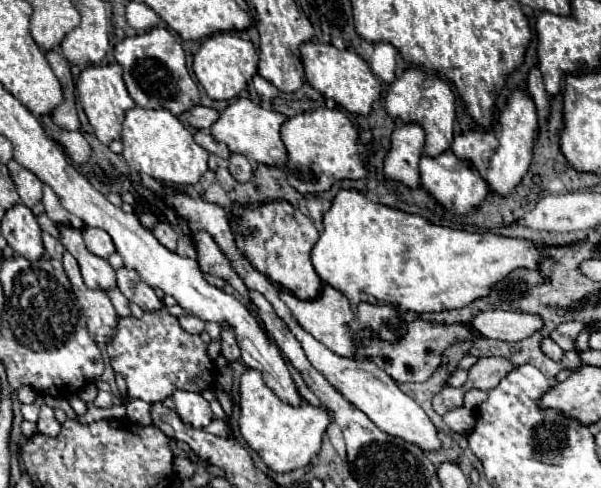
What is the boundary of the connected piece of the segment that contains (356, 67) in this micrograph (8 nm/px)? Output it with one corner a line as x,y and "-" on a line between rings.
307,42
299,48
299,52
305,66
305,78
315,90
319,90
325,98
335,100
343,110
351,114
367,116
371,112
373,102
381,96
381,84
359,54
351,50
337,50
335,46
321,42

